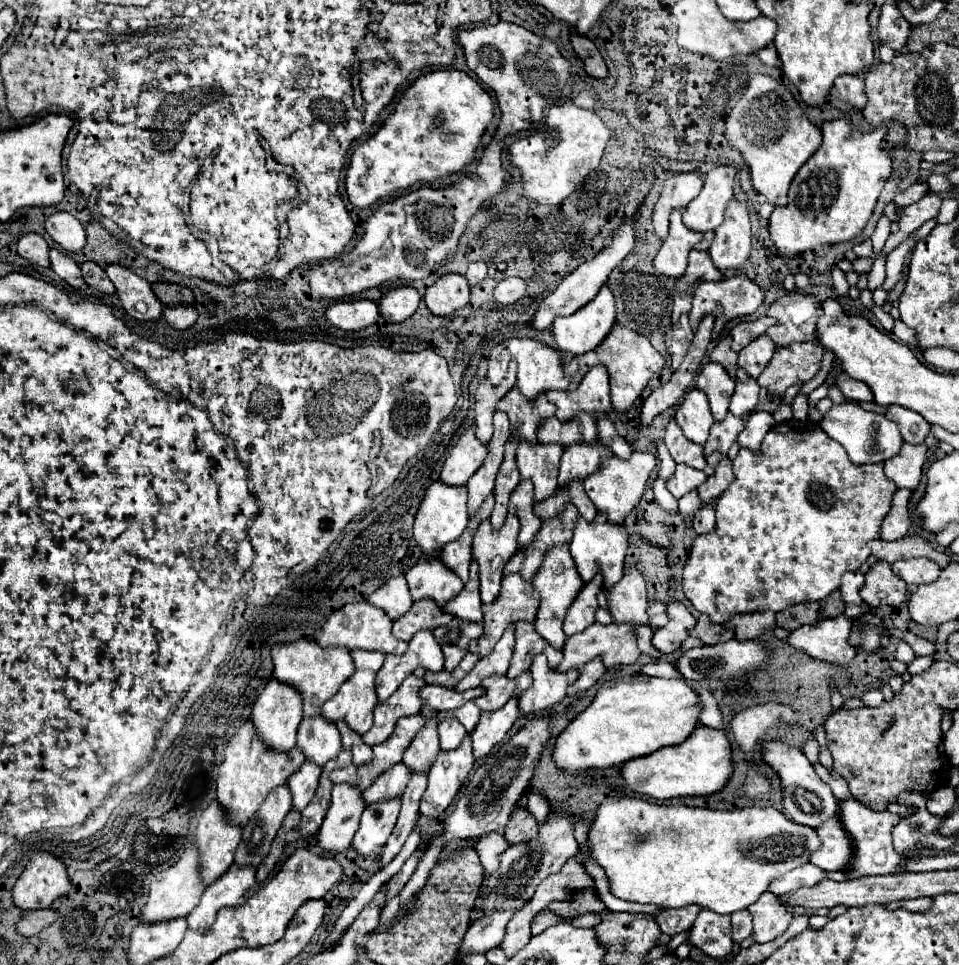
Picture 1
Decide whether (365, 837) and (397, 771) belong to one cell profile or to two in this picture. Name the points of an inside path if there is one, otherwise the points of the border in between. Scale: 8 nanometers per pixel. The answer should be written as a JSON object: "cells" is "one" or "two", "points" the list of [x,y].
{"cells":"two","points":[[367,807],[373,807],[374,804],[382,803],[384,800],[401,798]]}

